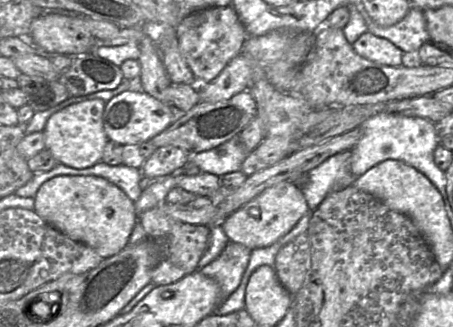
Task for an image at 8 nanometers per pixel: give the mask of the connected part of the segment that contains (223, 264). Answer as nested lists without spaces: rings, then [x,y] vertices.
[[[229,241],[216,259],[200,269],[202,274],[218,283],[222,302],[238,288],[250,261],[250,256],[249,248]]]

